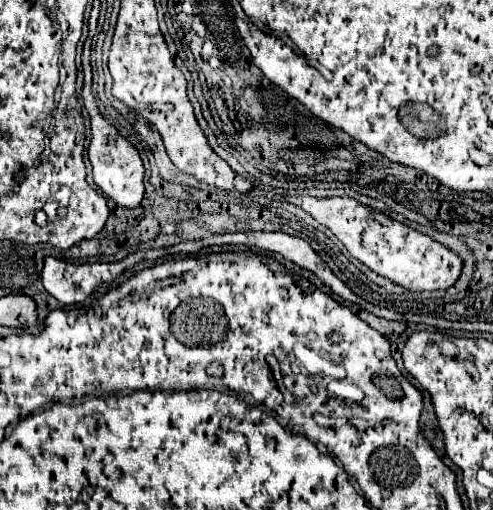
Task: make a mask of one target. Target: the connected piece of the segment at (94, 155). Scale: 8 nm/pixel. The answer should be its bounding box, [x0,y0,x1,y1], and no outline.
[82,38,144,208]

